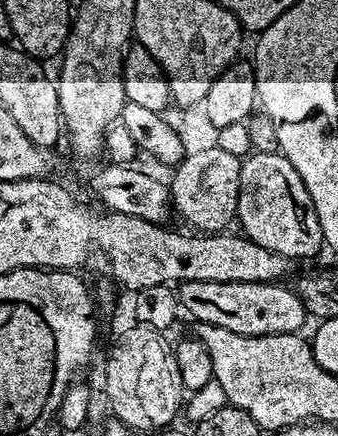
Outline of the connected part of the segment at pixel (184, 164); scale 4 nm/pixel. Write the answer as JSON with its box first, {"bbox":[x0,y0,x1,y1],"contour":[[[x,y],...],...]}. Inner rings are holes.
{"bbox":[168,144,242,234],"contour":[[[215,144],[206,150],[186,153],[172,171],[173,182],[168,183],[172,209],[186,222],[186,227],[201,234],[220,234],[234,225],[239,204],[239,172],[242,159],[223,152]]]}

